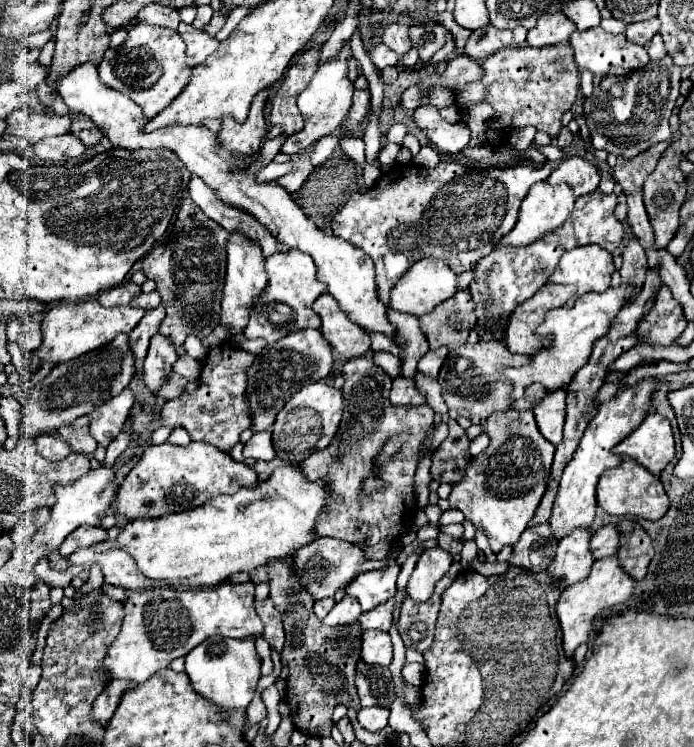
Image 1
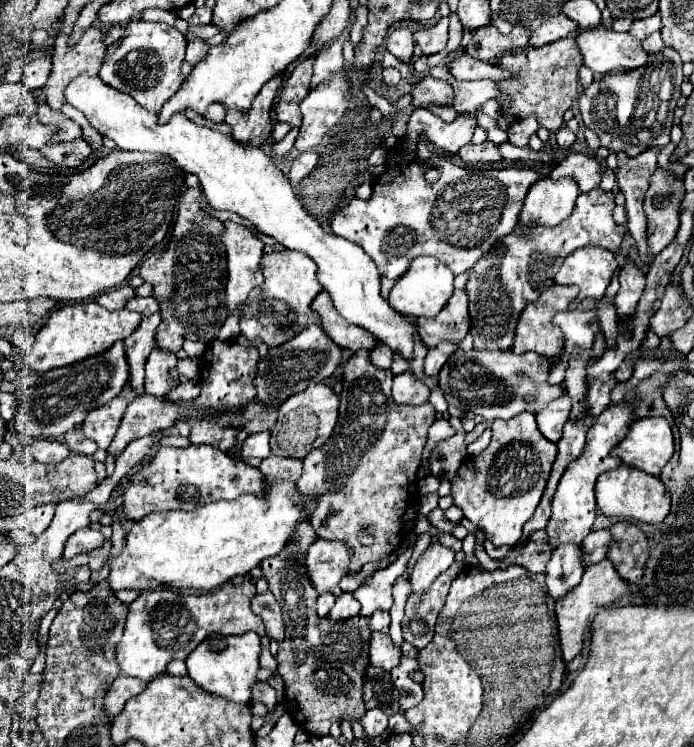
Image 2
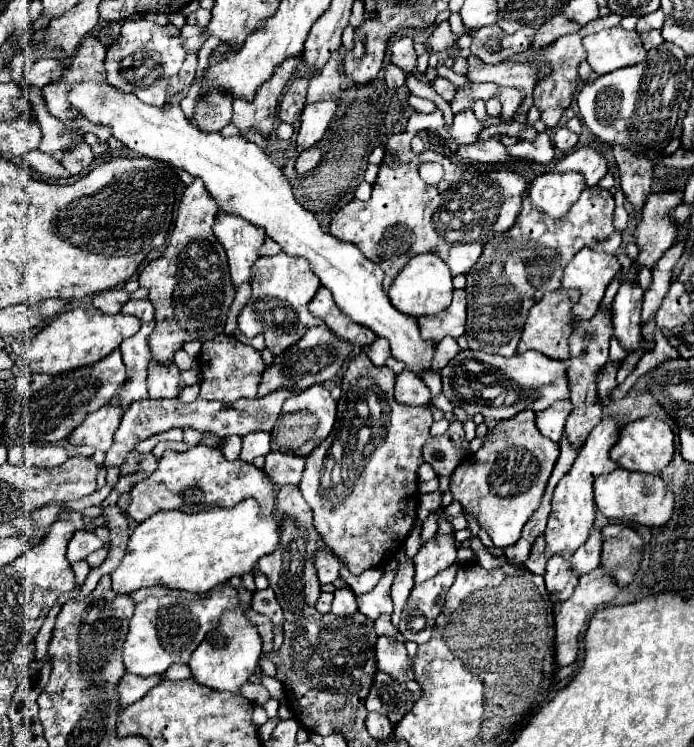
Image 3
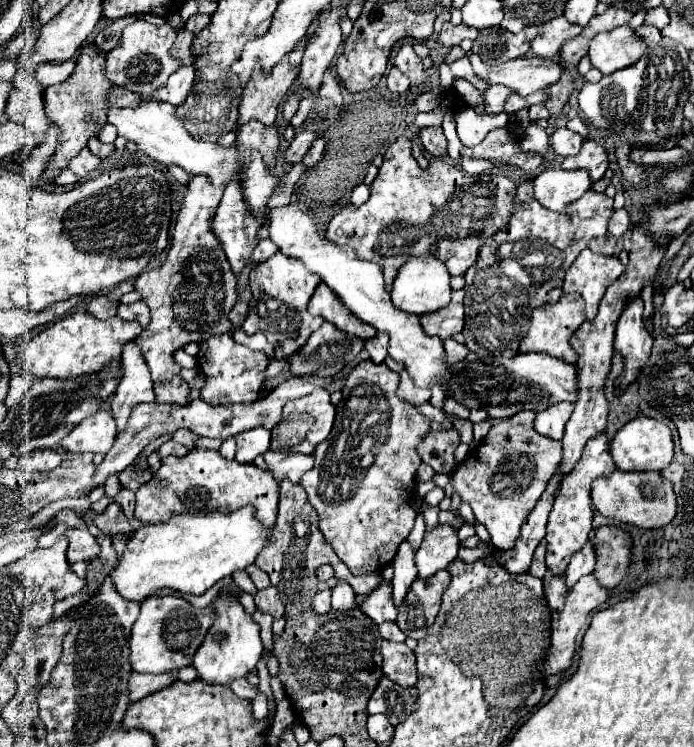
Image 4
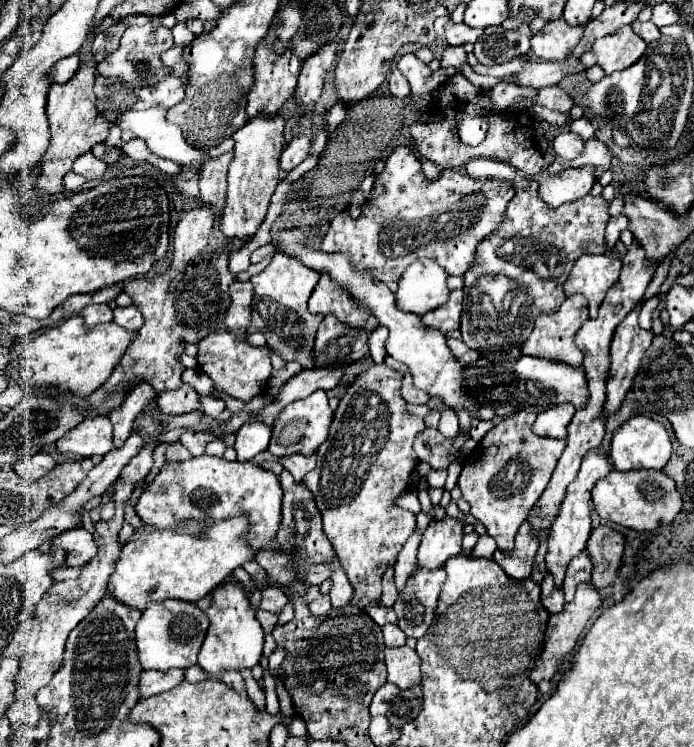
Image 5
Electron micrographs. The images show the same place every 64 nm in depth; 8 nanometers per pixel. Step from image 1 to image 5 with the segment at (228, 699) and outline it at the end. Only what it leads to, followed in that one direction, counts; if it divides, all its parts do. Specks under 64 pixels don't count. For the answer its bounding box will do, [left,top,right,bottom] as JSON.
[198,584,264,680]

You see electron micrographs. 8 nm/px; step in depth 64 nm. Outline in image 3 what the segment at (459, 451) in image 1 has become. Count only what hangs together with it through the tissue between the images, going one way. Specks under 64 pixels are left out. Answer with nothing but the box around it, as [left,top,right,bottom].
[424,420,464,476]

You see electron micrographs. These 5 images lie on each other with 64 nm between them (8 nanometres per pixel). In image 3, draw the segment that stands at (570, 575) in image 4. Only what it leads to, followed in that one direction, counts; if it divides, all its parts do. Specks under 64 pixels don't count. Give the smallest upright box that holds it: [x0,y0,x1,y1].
[572,530,602,574]

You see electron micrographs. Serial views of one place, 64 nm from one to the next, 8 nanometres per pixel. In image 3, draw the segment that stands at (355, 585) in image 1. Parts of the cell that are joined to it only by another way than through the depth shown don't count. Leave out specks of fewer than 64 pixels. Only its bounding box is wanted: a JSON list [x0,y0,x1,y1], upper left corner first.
[356,520,422,620]

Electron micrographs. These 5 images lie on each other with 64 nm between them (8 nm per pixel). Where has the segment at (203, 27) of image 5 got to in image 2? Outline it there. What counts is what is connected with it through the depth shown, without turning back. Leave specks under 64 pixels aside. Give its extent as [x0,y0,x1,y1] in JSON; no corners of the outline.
[190,6,212,26]

